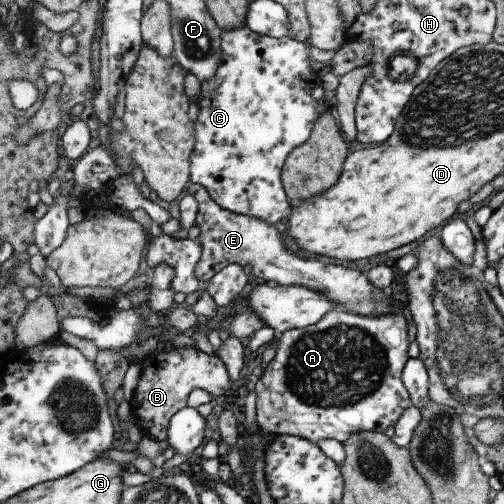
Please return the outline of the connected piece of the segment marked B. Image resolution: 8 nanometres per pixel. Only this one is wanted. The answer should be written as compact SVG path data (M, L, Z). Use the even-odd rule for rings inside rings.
M173 346L171 350L156 348L142 359L139 365L140 380L129 402L131 415L142 433L158 442L167 438L170 419L187 406L186 400L194 388L207 390L216 402L221 401L227 390L233 386L222 360L215 353L207 354L196 346L186 348Z

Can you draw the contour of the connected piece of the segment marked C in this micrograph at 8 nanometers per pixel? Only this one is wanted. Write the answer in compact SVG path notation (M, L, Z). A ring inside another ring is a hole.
M246 25L230 30L223 30L221 34L221 45L219 48L219 65L217 71L210 76L208 80L201 82L201 94L195 103L199 106L199 117L195 122L195 145L190 155L191 176L190 180L193 183L201 184L210 193L216 204L219 204L226 210L248 215L252 218L257 218L266 221L268 224L274 225L280 220L286 220L291 211L291 202L285 193L282 181L281 172L284 166L286 157L290 154L293 148L304 144L310 136L315 120L317 119L318 103L312 98L311 90L322 82L322 71L310 59L309 56L310 42L307 39L294 40L286 37L271 37L268 35L258 34L250 30Z

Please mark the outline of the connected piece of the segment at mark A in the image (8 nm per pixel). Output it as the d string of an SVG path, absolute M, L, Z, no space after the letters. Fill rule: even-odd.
M342 308L329 310L316 324L301 329L290 329L278 336L277 352L275 357L264 367L263 374L252 380L252 388L257 394L256 412L257 426L263 432L271 435L296 435L318 444L322 439L336 439L344 444L352 433L364 429L365 431L384 432L389 426L395 426L401 412L412 405L410 395L401 379L406 361L410 358L407 350L409 347L406 320L400 311L390 312L388 315L379 317L365 317L349 313Z

